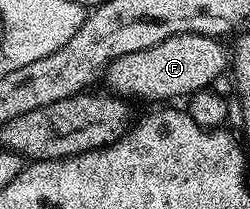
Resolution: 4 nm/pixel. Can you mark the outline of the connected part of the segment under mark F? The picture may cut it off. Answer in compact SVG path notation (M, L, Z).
M184 33L173 35L148 49L136 49L136 53L124 53L124 57L116 57L104 72L105 82L110 82L109 90L115 95L134 99L166 99L162 101L178 101L183 97L189 97L195 91L204 91L211 86L221 75L228 71L228 51L221 38L213 35L197 35L196 33Z

